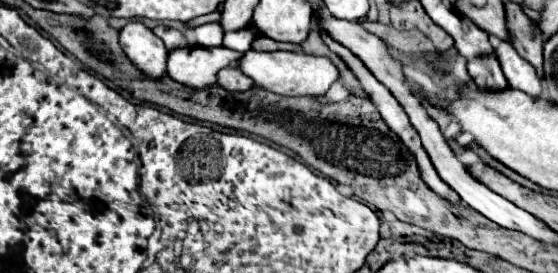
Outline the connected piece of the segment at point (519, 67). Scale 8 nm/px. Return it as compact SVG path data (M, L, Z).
M502 40L500 44L496 44L496 58L500 60L502 72L510 84L510 88L514 90L522 90L524 94L532 96L532 98L540 98L542 96L542 86L540 86L540 78L534 70L534 66L530 62L526 62L510 42Z

